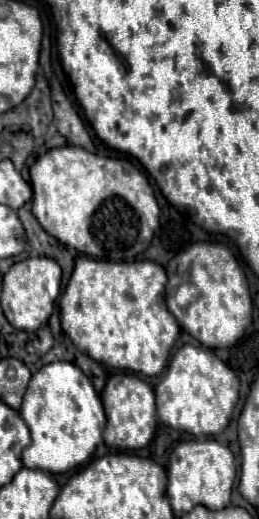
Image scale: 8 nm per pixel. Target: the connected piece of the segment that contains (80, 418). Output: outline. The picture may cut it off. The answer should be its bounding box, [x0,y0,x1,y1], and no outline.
[20,362,106,474]

